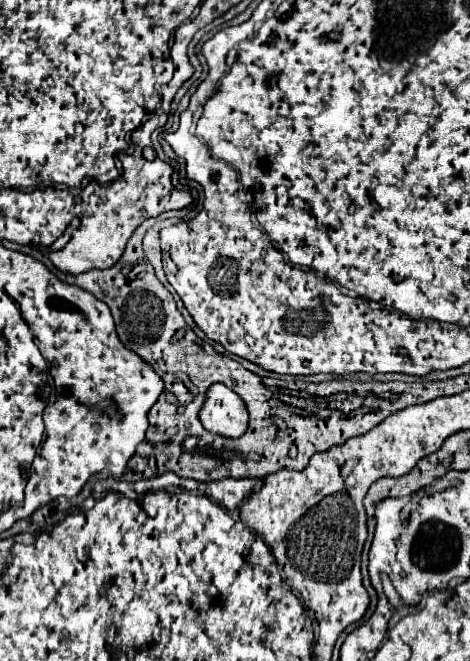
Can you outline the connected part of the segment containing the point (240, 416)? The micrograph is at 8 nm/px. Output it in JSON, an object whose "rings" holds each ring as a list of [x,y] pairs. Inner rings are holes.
{"rings":[[[213,384],[207,392],[207,402],[199,412],[203,426],[227,438],[241,438],[249,428],[249,412],[245,402],[225,384]]]}

